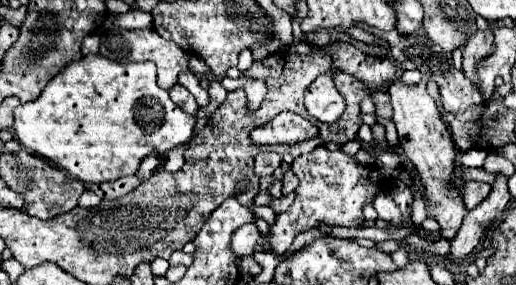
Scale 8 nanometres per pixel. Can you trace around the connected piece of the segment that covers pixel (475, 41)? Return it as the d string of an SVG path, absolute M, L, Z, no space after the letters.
M492 28L484 30L484 32L476 32L464 50L464 60L462 60L462 72L464 76L474 84L474 88L478 88L478 80L474 80L474 68L478 66L478 60L482 60L482 56L490 56L490 52L494 52L494 36L492 36Z

